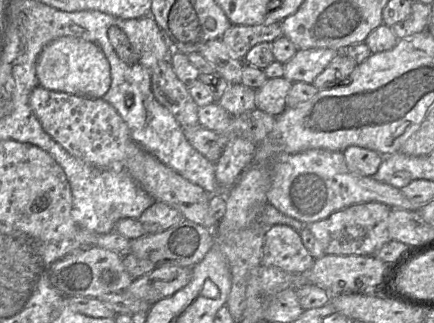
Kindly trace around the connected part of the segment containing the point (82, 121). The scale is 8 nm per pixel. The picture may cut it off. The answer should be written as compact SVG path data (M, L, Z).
M39 85L30 95L31 107L43 129L70 154L93 166L126 171L156 201L176 208L185 219L216 232L219 222L210 213L210 194L135 143L125 121L102 97L77 96Z

